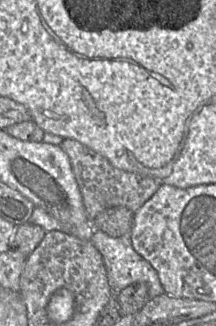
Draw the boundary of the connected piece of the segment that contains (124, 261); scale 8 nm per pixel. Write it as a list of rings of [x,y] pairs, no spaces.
[[[94,230],[90,241],[102,255],[112,295],[138,282],[147,285],[149,300],[165,292],[157,271],[132,247],[130,234],[114,238]]]

